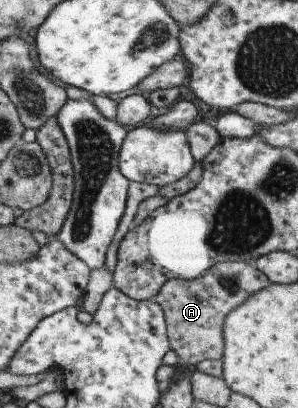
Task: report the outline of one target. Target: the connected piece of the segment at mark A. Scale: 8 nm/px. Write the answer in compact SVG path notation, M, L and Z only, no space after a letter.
M227 261L218 262L211 266L207 272L194 279L169 279L166 280L151 298L159 305L164 314L166 324L166 335L168 348L173 350L178 361L197 364L202 360L221 360L224 340L222 337L222 326L224 316L243 302L251 293L264 289L270 282L264 274L261 274L251 262Z

